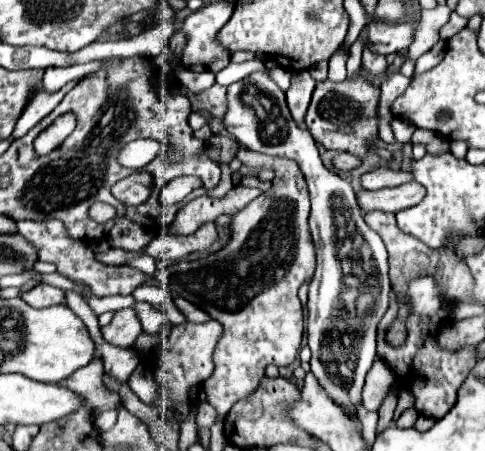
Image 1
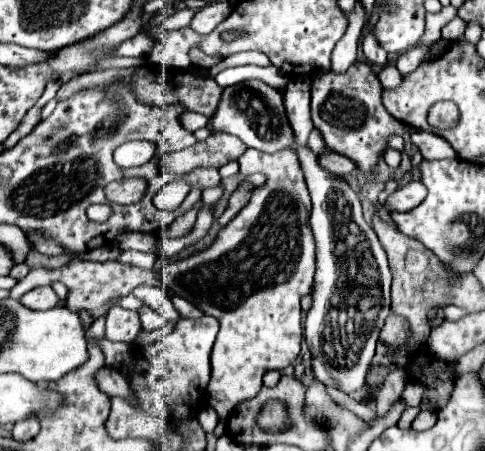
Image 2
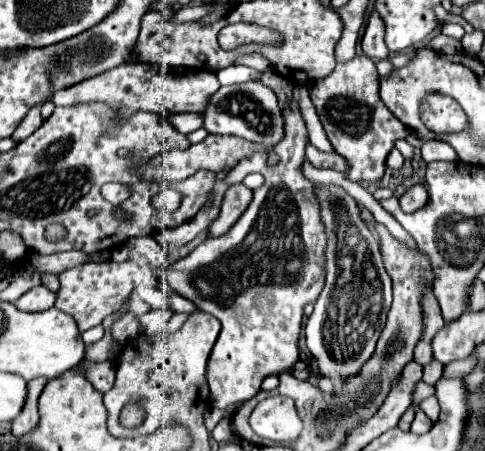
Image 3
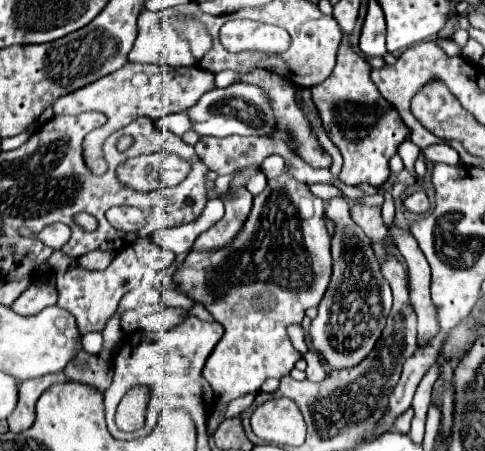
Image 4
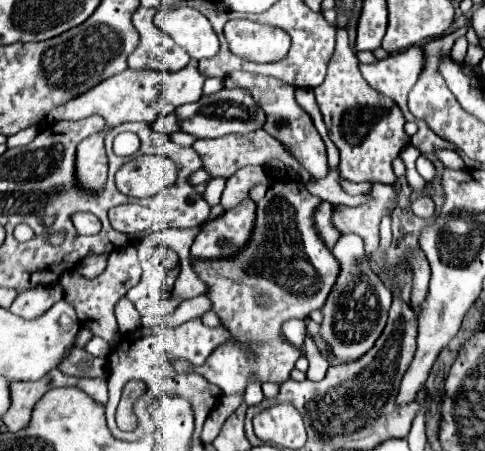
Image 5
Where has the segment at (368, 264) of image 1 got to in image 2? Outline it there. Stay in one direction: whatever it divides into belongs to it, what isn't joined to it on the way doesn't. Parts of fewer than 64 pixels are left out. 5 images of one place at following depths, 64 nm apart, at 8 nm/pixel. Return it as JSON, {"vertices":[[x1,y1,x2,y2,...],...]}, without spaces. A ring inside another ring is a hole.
{"vertices":[[248,80,244,84,224,88,220,98,220,108,216,108,216,116,210,118,210,124,214,130,234,134,250,148,262,152,272,154,282,148,294,146,294,134,284,112,284,100,280,96,280,90,260,80],[294,146,294,150,300,156,300,164,312,196,314,208,310,216,310,226,316,238,316,278,314,278,312,308,306,314,306,324,304,324,304,340,308,344,308,350,312,352,314,374,322,384,340,390,346,388,346,392,360,392,364,388,364,376,368,364,374,358,374,348,380,336,380,328,384,326,384,320,390,312,392,274,376,232,362,218,362,206,356,192,348,184,334,180,326,170,322,170,316,162,316,154,308,146]]}

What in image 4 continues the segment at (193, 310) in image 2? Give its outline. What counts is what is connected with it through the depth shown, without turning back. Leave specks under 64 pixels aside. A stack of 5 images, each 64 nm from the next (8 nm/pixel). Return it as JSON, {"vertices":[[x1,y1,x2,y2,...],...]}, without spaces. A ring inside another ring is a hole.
{"vertices":[[164,288,162,290,162,298,166,300,168,306,184,306,184,308,190,308,192,306,192,300,188,296,184,296,182,292,178,292,178,290]]}

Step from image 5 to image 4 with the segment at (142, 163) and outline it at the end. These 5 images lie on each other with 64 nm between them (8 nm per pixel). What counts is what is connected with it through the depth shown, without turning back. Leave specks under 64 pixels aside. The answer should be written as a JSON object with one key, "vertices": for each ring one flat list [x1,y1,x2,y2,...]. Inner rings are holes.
{"vertices":[[150,154,130,158,118,166,120,182,136,192,152,192,180,184,190,172,190,164,176,154]]}

